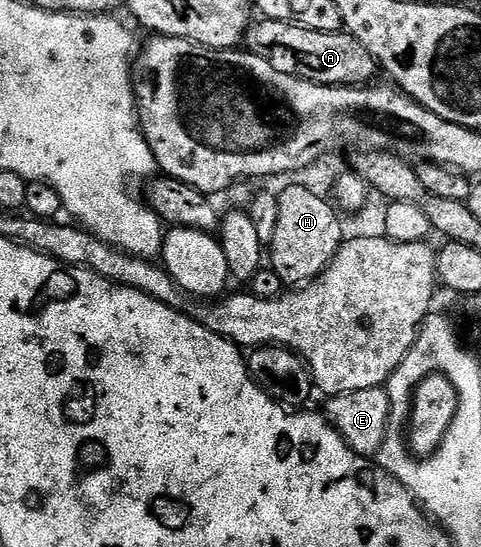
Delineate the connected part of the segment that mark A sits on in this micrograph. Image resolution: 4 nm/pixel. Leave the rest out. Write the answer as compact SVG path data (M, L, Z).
M257 19L248 29L247 51L258 58L266 58L274 70L297 76L315 84L339 84L341 86L368 86L377 79L378 65L375 58L353 36L341 30L319 32L281 20Z

